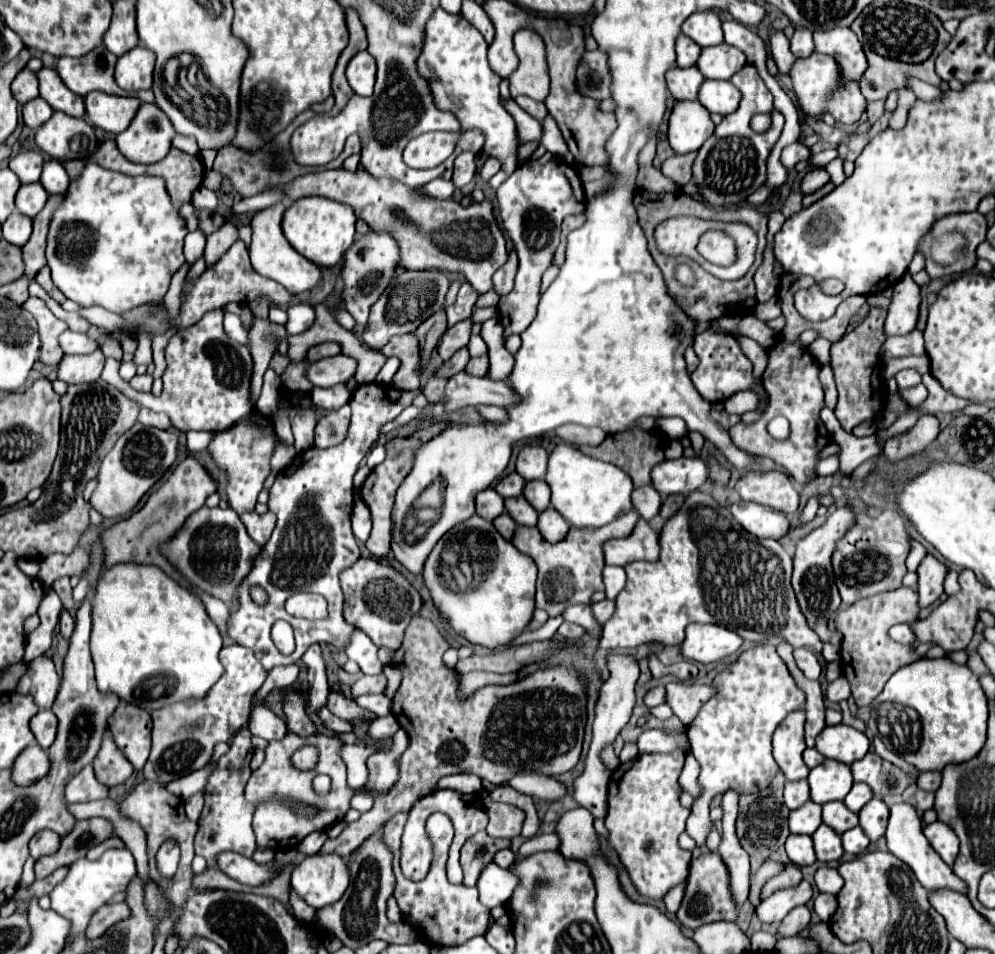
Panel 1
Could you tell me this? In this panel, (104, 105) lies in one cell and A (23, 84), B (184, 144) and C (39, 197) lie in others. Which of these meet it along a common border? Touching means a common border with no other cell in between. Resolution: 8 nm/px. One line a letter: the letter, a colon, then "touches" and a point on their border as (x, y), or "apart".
A: apart
B: apart
C: apart

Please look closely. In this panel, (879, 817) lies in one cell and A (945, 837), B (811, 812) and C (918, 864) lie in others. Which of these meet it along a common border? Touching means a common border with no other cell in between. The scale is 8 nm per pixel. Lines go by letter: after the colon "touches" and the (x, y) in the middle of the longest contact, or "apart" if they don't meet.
A: apart
B: apart
C: touches (887, 821)

